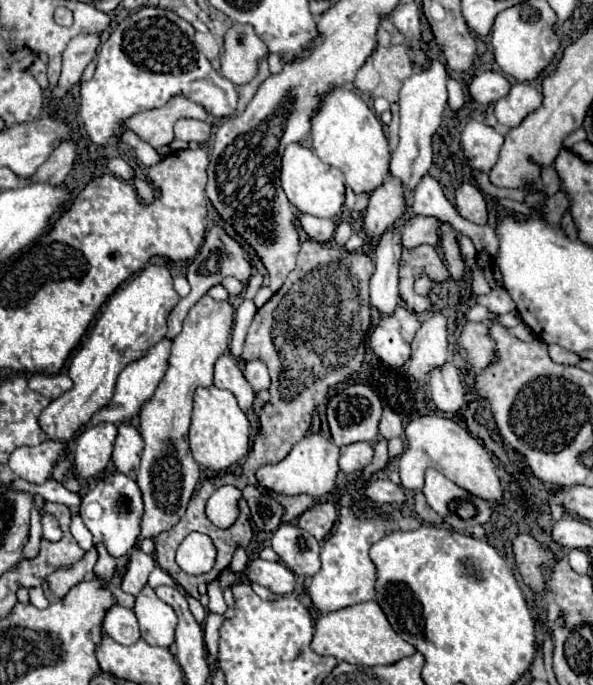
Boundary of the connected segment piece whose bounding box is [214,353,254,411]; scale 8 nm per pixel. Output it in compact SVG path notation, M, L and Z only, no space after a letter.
M228 353L220 355L220 359L214 365L214 371L216 371L214 385L218 389L232 391L242 411L250 409L254 403L254 391L252 391L250 383L244 379L244 375L242 375L240 367L236 365L236 361L232 359L232 355L228 355Z

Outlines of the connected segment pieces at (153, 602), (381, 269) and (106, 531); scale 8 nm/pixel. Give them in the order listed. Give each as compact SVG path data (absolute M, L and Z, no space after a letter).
M144 585L138 593L134 613L138 617L144 641L160 647L170 647L174 643L174 631L178 623L176 613L170 605L158 599L150 585Z
M390 229L382 235L376 249L376 271L370 279L370 305L382 313L392 315L400 305L398 295L398 263L400 263L400 231Z
M114 473L98 481L96 487L82 499L80 505L80 517L94 535L94 543L104 543L114 559L128 555L128 551L138 543L142 515L144 515L142 493L136 481L124 473Z

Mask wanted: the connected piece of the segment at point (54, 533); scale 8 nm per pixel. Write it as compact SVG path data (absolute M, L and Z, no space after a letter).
M52 513L42 515L42 539L46 539L46 541L60 541L62 539L60 523Z

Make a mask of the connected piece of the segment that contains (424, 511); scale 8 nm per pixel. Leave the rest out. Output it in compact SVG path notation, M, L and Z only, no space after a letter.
M416 491L416 495L414 495L414 509L416 509L416 513L420 515L422 521L432 523L432 525L442 525L440 515L438 515L438 513L436 513L428 503L426 503L422 491Z

